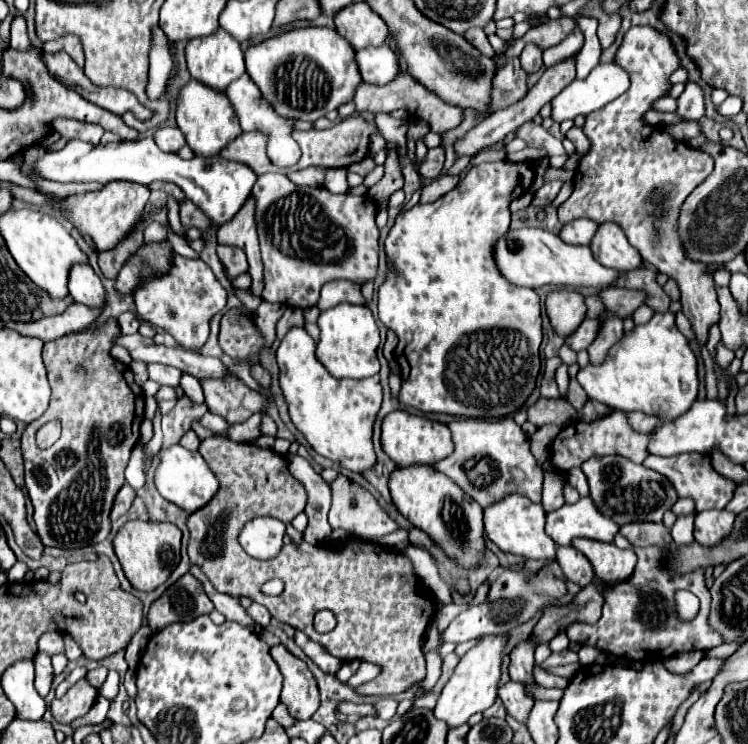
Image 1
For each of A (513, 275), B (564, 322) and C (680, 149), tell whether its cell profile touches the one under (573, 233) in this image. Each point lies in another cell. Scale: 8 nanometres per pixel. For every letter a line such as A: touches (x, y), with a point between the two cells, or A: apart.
A: touches (571, 244)
B: apart
C: touches (582, 218)

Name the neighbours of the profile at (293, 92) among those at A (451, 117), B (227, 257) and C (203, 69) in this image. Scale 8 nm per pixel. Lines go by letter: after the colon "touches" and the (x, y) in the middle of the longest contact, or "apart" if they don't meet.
A: touches (355, 91)
B: apart
C: touches (244, 60)

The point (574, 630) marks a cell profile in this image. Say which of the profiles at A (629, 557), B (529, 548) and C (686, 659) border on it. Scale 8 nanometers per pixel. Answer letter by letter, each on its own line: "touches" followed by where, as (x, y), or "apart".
A: touches (633, 569)
B: apart
C: touches (682, 652)

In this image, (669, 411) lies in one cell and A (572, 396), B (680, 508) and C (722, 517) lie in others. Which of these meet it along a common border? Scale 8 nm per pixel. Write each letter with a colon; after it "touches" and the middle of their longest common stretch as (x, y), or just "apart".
A: touches (582, 388)
B: apart
C: apart

